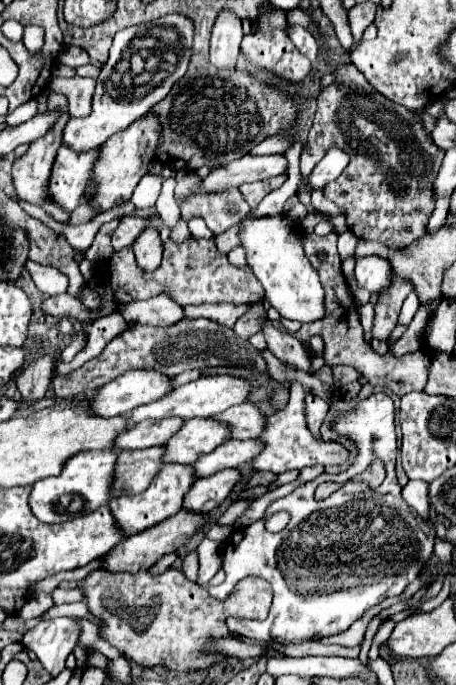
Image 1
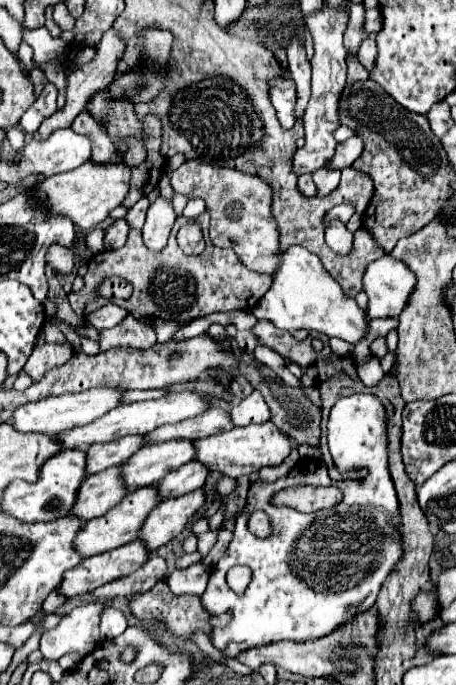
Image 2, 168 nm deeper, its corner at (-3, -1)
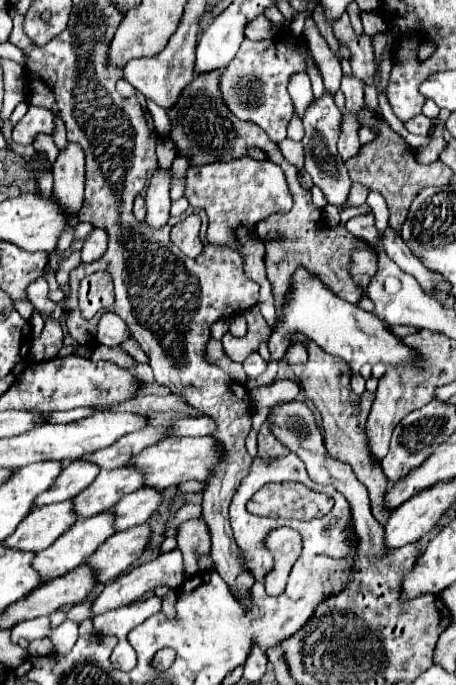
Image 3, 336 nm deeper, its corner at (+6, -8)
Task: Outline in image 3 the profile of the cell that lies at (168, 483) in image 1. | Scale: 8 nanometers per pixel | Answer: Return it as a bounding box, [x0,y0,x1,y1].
[32,510,112,580]

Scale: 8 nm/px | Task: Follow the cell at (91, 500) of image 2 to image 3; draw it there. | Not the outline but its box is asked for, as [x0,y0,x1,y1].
[4,500,78,552]

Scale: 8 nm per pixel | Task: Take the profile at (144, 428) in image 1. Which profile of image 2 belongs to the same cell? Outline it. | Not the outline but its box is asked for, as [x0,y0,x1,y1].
[85,435,141,475]

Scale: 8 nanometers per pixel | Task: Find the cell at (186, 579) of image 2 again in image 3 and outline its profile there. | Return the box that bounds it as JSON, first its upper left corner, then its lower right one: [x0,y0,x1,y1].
[94,596,162,640]

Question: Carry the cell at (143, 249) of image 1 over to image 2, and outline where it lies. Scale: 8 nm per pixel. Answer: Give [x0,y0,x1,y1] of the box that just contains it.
[143,195,177,251]

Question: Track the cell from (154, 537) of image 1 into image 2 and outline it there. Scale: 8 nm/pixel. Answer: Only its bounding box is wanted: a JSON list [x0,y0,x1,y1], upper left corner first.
[59,541,151,599]

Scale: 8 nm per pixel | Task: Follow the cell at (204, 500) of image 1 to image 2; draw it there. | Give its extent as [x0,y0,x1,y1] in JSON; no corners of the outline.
[137,489,203,551]

